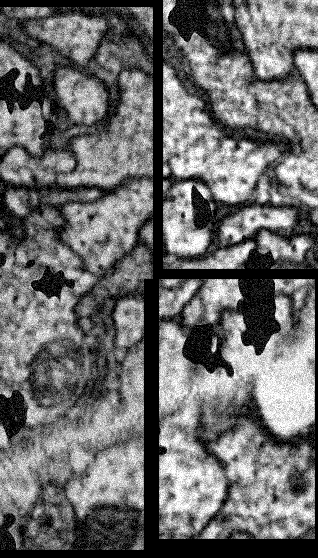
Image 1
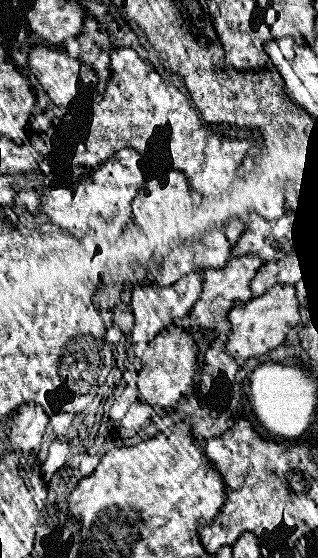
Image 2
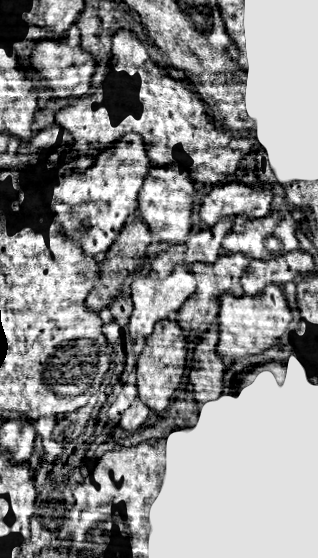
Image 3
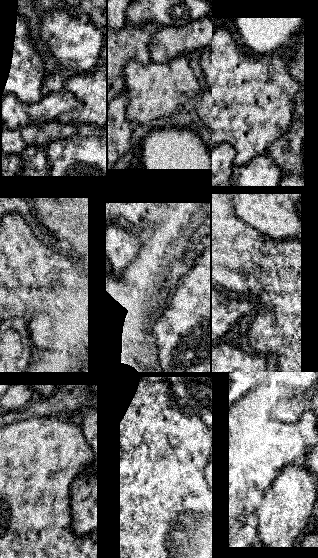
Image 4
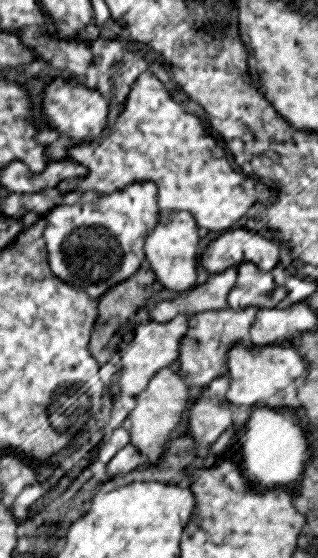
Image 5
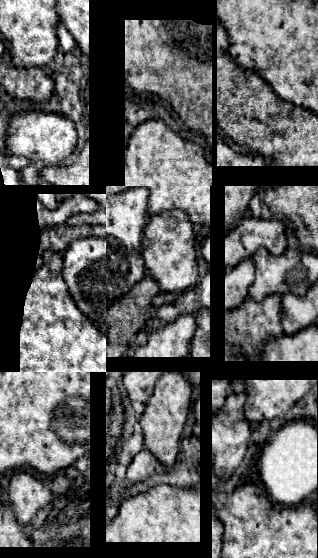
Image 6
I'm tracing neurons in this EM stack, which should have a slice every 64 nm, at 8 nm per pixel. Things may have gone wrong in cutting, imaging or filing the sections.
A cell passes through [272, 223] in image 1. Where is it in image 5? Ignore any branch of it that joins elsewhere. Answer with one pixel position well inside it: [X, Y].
[231, 250]

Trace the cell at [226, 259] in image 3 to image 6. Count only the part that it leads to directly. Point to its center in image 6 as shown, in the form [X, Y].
[239, 335]

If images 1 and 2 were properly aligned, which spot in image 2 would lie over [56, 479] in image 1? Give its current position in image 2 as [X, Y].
[69, 482]

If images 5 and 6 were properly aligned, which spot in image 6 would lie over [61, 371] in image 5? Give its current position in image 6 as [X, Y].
[65, 384]

